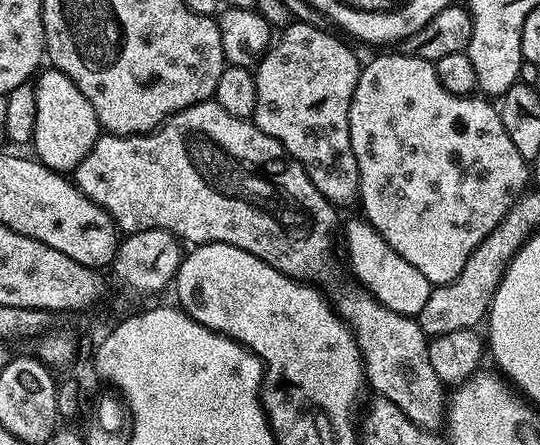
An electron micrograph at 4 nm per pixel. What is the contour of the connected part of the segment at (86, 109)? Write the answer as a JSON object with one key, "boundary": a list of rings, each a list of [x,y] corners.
{"boundary":[[[55,70],[47,71],[41,71],[34,80],[38,110],[31,147],[36,148],[34,156],[41,164],[53,172],[68,174],[80,165],[86,154],[90,154],[102,135],[102,129],[94,114],[94,106],[86,102],[86,94],[82,94],[82,90],[70,82],[68,75]]]}

